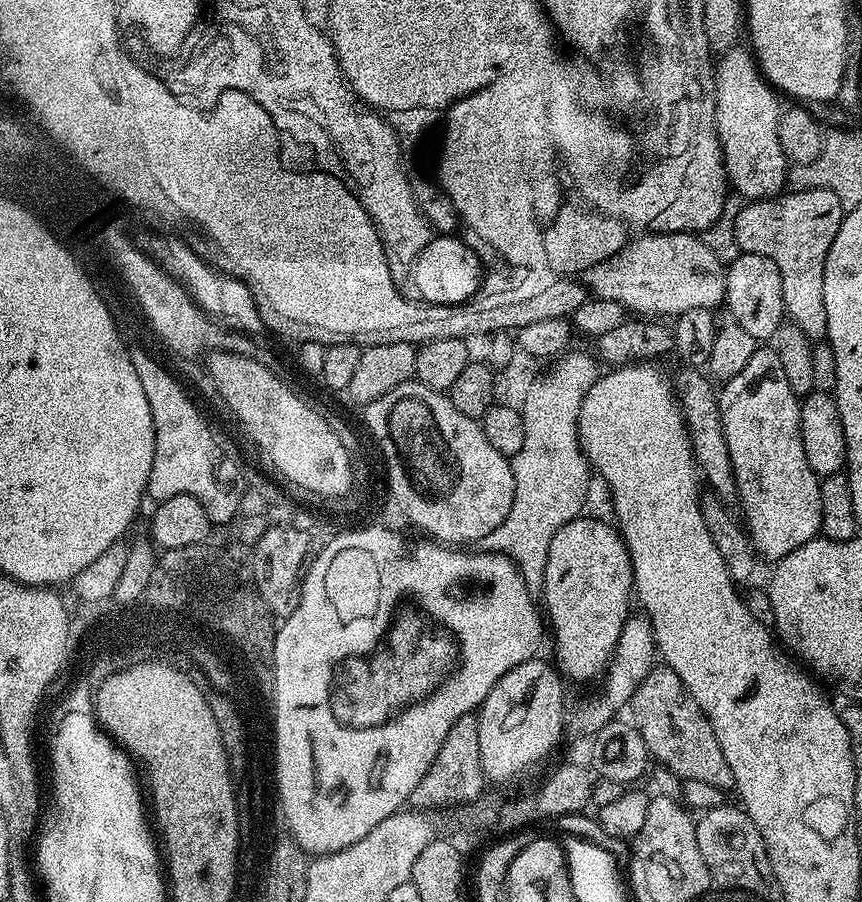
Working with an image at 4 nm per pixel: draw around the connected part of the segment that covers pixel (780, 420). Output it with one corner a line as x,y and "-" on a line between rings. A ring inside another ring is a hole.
772,346
757,347
746,367
723,381
718,395
746,533
761,557
764,555
769,562
781,560
798,546
817,539
822,522
821,477
810,470
806,450
802,450
800,400
790,390
790,381

